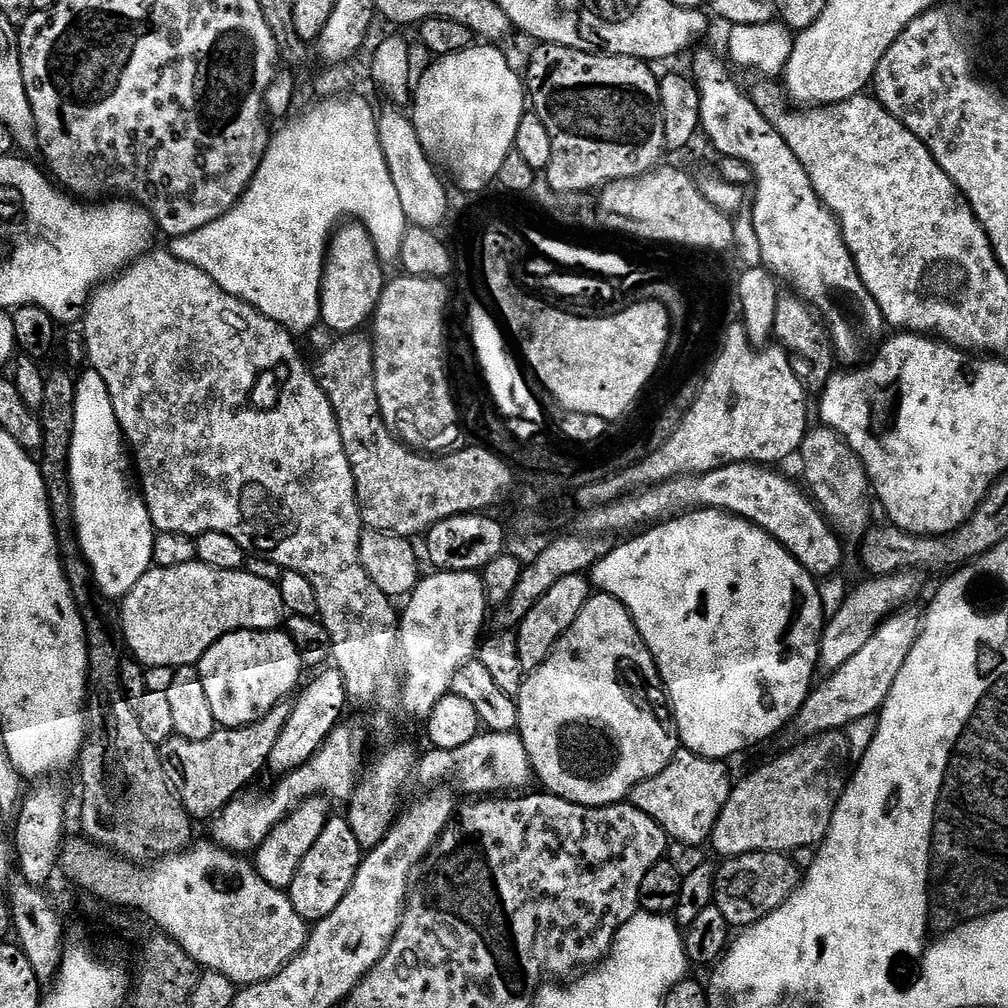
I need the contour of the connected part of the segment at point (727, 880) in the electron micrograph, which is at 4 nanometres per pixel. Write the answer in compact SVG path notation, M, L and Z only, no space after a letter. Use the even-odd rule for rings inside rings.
M751 852L725 859L721 863L724 865L716 868L714 907L722 910L722 918L726 918L728 925L736 930L749 928L786 903L802 883L802 868L792 860L795 859L791 855L782 852Z

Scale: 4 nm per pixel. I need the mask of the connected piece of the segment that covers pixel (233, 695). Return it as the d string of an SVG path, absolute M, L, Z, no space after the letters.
M284 630L226 634L206 650L198 667L206 699L220 728L244 728L259 722L270 709L285 703L287 696L297 691L300 672L305 671L298 646Z

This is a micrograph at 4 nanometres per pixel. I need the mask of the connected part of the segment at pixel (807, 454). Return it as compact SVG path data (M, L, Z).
M827 426L819 427L813 427L804 437L804 443L800 445L799 455L804 456L804 476L808 479L809 484L807 487L814 497L815 503L837 525L839 525L838 523L845 524L845 533L843 532L845 537L847 537L846 535L856 536L855 538L863 537L870 524L868 519L872 516L872 504L874 508L874 500L870 495L868 472L856 451L842 436Z

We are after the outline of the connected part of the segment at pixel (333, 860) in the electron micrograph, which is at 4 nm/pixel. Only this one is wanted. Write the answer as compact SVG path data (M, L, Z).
M333 815L326 822L322 834L318 834L318 842L310 846L310 854L302 858L302 866L298 866L298 874L294 874L294 882L287 889L297 914L305 922L315 922L334 914L334 910L338 910L338 902L346 898L358 874L361 859L362 849L358 838L354 838L354 830L343 815Z

